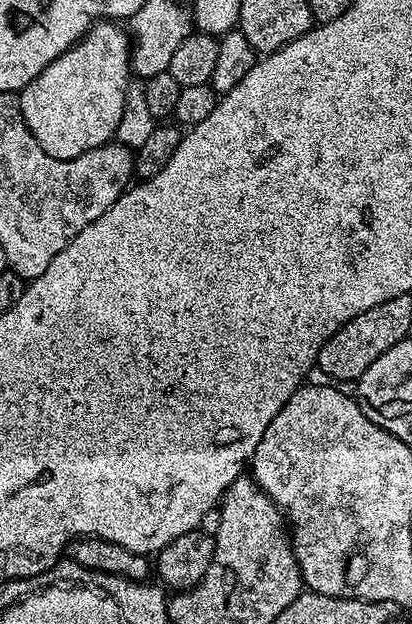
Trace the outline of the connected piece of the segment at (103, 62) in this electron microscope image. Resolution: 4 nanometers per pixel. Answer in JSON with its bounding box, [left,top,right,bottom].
[16,20,132,160]

